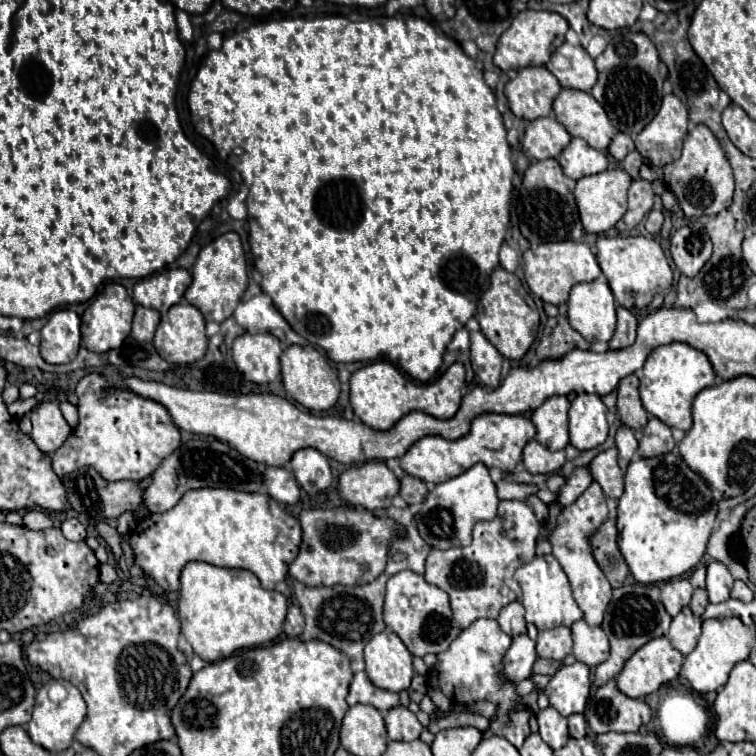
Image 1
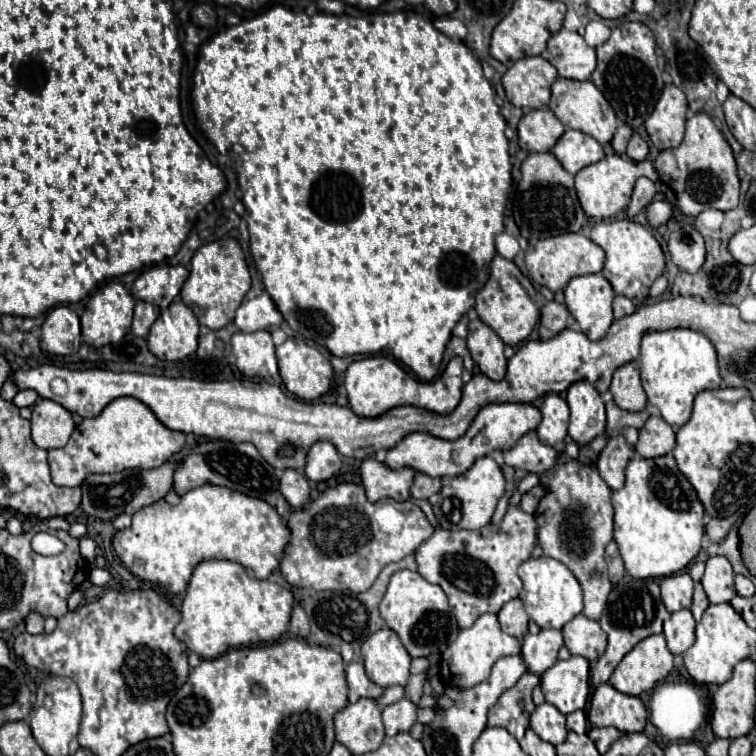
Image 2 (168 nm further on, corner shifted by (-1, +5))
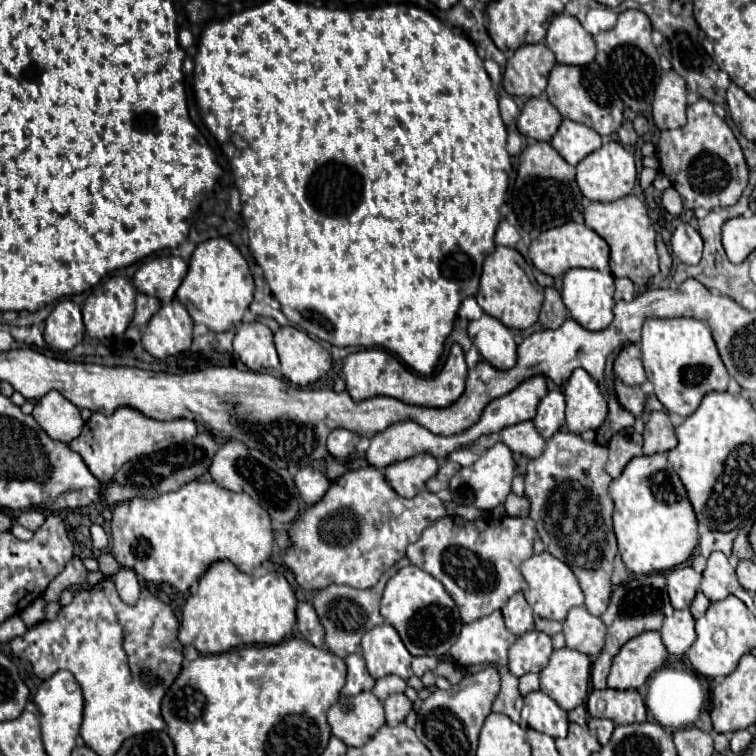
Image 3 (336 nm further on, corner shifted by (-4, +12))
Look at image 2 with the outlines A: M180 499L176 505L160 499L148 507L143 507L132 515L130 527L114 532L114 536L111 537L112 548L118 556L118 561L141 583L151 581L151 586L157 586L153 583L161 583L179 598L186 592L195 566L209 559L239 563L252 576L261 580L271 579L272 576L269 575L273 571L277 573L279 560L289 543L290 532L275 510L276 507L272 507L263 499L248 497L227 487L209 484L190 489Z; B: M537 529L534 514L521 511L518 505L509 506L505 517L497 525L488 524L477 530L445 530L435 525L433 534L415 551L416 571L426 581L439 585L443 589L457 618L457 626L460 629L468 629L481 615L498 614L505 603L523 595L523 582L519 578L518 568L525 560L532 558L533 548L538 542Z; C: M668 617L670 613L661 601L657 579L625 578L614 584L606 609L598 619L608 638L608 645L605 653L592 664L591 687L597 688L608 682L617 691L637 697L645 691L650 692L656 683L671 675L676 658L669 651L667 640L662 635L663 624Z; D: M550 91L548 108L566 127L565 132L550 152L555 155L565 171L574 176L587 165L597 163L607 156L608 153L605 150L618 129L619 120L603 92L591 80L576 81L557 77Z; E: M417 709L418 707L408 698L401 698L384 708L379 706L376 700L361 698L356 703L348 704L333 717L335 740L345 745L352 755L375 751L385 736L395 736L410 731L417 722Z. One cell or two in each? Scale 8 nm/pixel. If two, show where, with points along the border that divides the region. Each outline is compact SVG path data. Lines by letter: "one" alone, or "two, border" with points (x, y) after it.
A: one
B: one
C: two, border (661, 634), (655, 633), (643, 638), (616, 665), (608, 681)
D: two, border (566, 128), (574, 128), (590, 134), (605, 147)
E: two, border (382, 708), (381, 721), (386, 735)

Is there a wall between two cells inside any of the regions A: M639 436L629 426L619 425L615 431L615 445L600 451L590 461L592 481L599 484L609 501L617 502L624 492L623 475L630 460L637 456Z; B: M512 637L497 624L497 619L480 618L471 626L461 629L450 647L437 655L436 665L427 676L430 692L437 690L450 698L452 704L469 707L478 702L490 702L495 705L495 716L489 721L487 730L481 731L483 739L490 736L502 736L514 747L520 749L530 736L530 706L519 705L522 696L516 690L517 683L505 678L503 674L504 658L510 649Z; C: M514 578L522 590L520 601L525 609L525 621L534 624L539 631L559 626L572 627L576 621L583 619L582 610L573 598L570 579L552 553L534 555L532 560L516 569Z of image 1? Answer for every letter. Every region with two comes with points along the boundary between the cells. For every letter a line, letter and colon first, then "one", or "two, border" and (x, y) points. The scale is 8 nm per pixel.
A: two, border (615, 446), (617, 450), (617, 466), (624, 473)
B: one
C: one

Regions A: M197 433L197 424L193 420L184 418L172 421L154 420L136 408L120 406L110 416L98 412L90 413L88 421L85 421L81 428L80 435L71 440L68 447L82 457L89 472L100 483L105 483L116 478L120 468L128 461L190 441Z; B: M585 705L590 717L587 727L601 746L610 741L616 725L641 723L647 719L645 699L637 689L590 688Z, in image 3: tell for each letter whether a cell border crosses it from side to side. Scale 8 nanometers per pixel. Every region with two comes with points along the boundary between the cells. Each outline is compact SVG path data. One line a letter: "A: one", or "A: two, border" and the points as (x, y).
A: one
B: two, border (590, 718), (611, 719), (617, 724)

